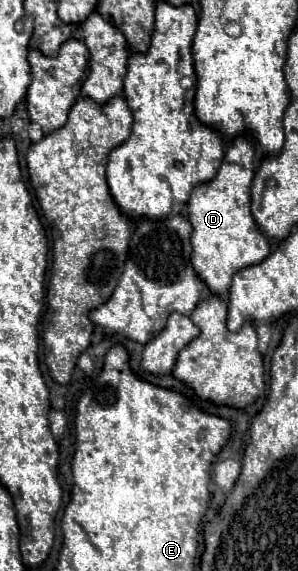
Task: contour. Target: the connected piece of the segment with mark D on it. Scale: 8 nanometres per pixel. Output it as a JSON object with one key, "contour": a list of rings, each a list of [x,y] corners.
{"contour":[[[236,137],[226,149],[218,175],[210,183],[198,185],[188,201],[188,221],[192,225],[190,261],[196,277],[206,283],[210,295],[228,295],[234,273],[262,263],[272,251],[268,239],[258,231],[250,213],[250,183],[256,169],[254,149],[256,145],[250,137]]]}

